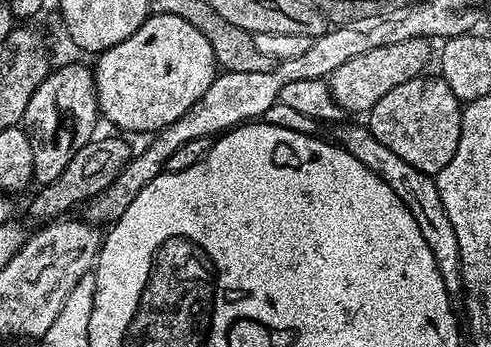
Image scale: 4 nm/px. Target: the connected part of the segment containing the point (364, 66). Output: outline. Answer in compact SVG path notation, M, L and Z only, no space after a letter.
M410 38L409 41L398 42L397 45L385 45L376 49L369 49L358 57L350 58L345 64L336 69L328 78L334 100L343 108L344 112L369 112L390 89L397 87L405 80L420 76L426 69L431 53L430 42L423 38Z

